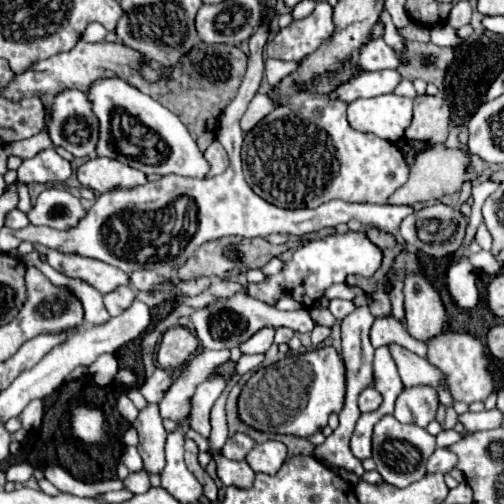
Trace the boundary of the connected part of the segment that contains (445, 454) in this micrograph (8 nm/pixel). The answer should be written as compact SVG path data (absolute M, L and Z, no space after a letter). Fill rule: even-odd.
M436 448L436 452L430 456L428 460L428 474L432 472L450 472L454 466L456 466L456 454L450 452L448 448Z

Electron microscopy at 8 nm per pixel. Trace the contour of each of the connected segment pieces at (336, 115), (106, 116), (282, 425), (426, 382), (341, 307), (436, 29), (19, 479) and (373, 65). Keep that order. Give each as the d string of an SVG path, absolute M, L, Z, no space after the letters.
M310 94L304 96L300 104L274 108L252 132L244 136L242 168L248 186L266 202L280 208L314 208L336 198L350 204L386 204L388 196L408 180L404 156L396 144L374 134L354 130L346 120L346 108L346 102L330 100L326 94Z
M104 78L94 82L92 88L88 90L88 98L92 100L94 114L100 120L100 140L96 146L98 156L120 160L144 174L158 174L158 176L180 174L180 176L192 176L192 178L204 178L208 174L208 160L204 160L204 154L200 152L200 148L196 148L196 142L192 140L186 126L180 122L176 114L172 114L154 98L142 94L140 90L136 90L134 86L130 86L120 78Z
M316 348L310 352L298 354L296 358L294 358L294 354L290 354L284 360L254 372L254 376L244 384L242 394L238 398L238 418L246 426L260 430L260 432L274 430L278 434L292 434L298 438L310 438L328 424L328 416L332 412L340 412L342 404L344 404L342 358L338 356L338 352L334 348Z
M390 344L390 350L392 350L392 358L394 358L396 366L398 366L398 374L400 374L406 388L410 388L410 386L436 388L438 400L444 406L452 404L452 396L448 392L448 378L444 376L444 372L440 372L440 368L432 366L428 360L408 352L402 346Z
M340 298L330 300L330 306L328 306L328 310L334 314L336 320L342 320L342 318L348 316L354 308L356 308L354 302L350 302L350 300L340 300Z
M438 24L438 26L432 26L430 28L430 36L432 36L432 42L436 46L460 46L464 40L458 36L458 32L448 24Z
M12 464L6 470L6 480L14 484L24 484L34 474L34 468L30 464Z
M382 36L370 40L358 54L356 60L356 70L384 70L384 68L396 68L398 60L390 46L384 42Z

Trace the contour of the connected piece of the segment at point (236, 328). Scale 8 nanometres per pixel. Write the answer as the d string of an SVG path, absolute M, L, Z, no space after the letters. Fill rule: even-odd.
M236 294L232 300L222 300L212 304L210 308L204 310L196 310L192 314L192 322L194 322L194 330L196 336L200 340L200 344L208 350L220 350L220 348L234 348L240 346L244 340L248 340L256 330L264 328L264 326L288 326L294 332L312 332L312 328L316 326L314 320L310 318L308 312L304 310L296 310L296 312L282 312L274 306L268 306L248 294Z

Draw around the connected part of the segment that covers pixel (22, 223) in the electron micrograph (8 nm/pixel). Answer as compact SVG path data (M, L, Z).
M12 210L8 216L6 216L6 226L8 228L14 228L14 230L20 230L20 228L26 228L30 222L26 218L26 214L22 214L20 210Z

